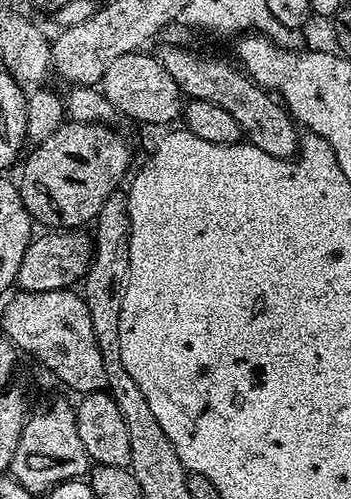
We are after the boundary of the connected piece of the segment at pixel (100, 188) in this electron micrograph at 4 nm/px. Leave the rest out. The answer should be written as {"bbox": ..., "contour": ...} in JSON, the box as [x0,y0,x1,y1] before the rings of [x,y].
{"bbox":[17,121,132,228],"contour":[[[67,121],[26,152],[17,186],[25,209],[40,228],[86,228],[97,219],[110,195],[124,186],[132,170],[131,147],[126,137],[113,128],[105,123]]]}

